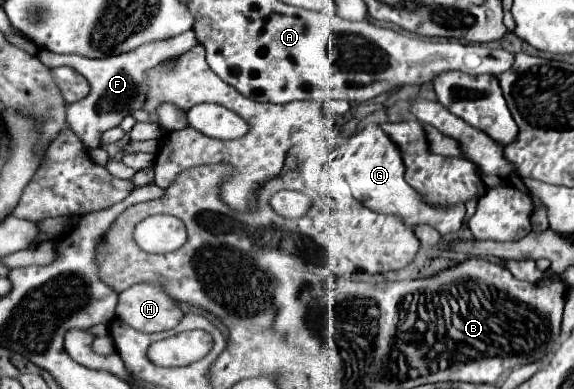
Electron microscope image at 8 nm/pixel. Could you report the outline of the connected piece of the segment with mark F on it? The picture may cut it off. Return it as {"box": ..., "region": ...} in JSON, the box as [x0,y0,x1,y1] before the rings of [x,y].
{"box":[37,29,198,149],"region":[[[191,29],[180,35],[163,41],[151,41],[147,45],[141,45],[139,49],[113,55],[113,57],[103,57],[103,59],[89,59],[89,57],[79,57],[79,55],[55,55],[51,51],[41,49],[37,57],[49,67],[55,69],[59,65],[69,65],[75,71],[79,71],[89,83],[91,83],[91,93],[73,105],[67,107],[67,123],[71,131],[83,141],[87,149],[99,147],[99,137],[111,127],[117,127],[123,117],[127,117],[131,111],[141,109],[145,101],[145,73],[155,67],[163,59],[176,57],[189,51],[198,41],[195,32]]]}

